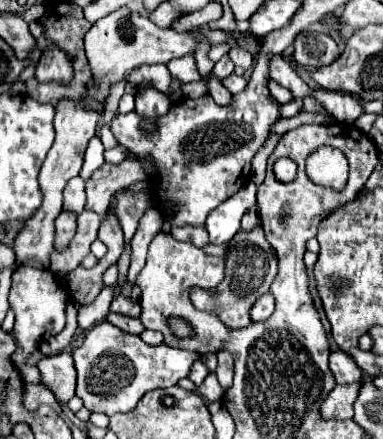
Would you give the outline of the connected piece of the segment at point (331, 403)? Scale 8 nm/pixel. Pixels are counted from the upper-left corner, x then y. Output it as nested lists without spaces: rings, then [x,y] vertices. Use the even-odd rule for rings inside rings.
[[[353,383],[349,387],[337,385],[327,399],[321,403],[321,417],[323,419],[349,419],[353,417],[353,403],[357,399],[361,383]]]

